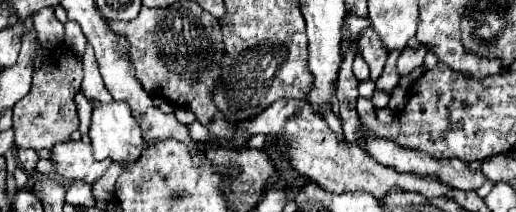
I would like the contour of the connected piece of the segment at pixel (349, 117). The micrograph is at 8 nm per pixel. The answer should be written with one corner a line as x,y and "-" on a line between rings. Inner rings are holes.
350,47
344,63
340,67
338,73
338,85
336,85
336,95
340,101
340,119
342,119
342,127
344,127
344,137
348,143
356,143
362,147
362,143
358,143
356,139
356,131
360,127
360,119
356,113
356,99
358,99
358,81
352,75
352,59
356,55
356,49

